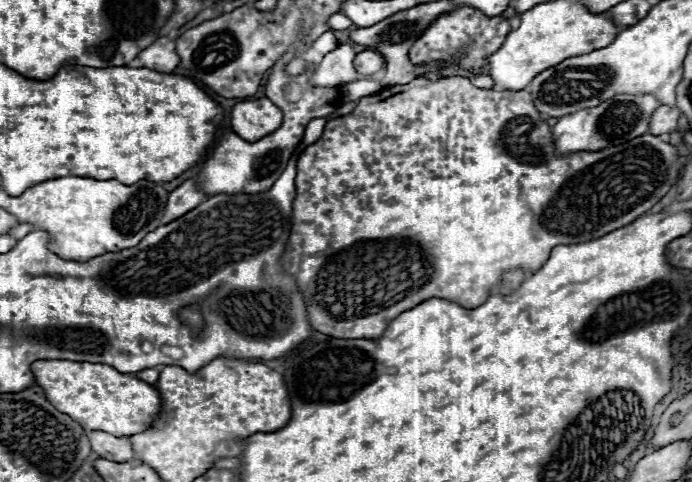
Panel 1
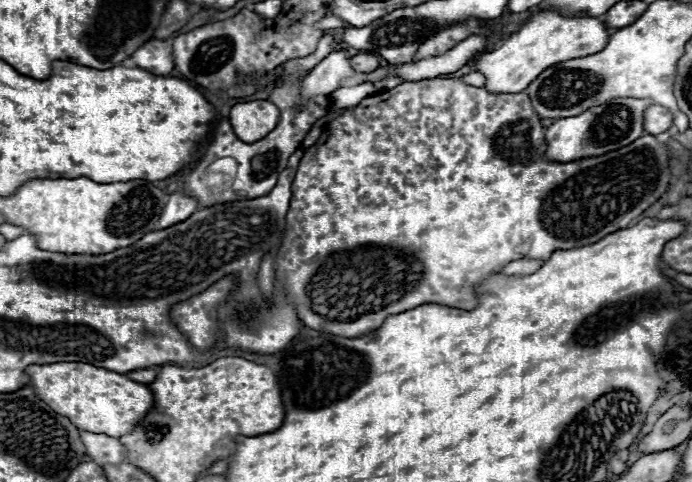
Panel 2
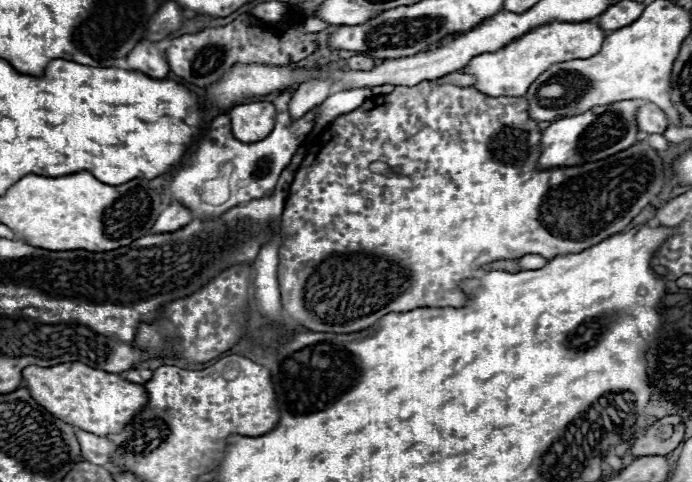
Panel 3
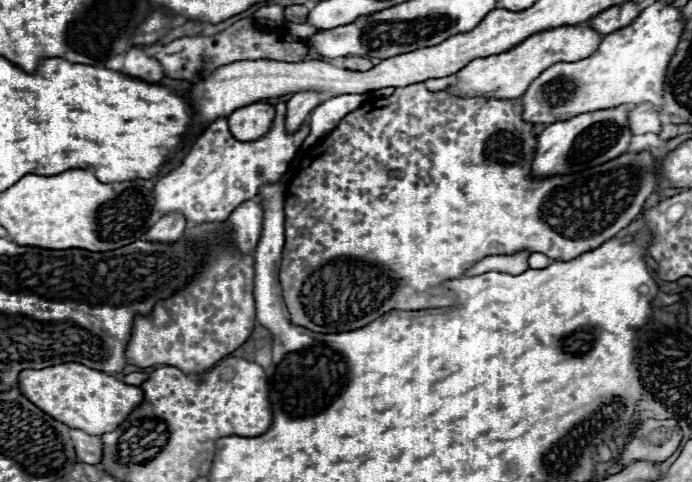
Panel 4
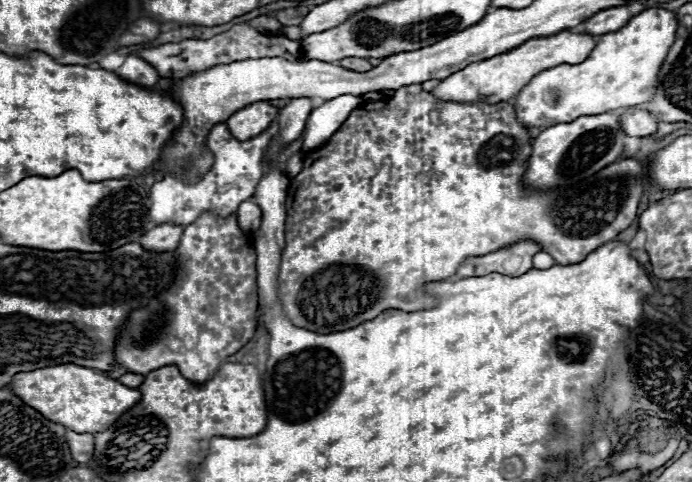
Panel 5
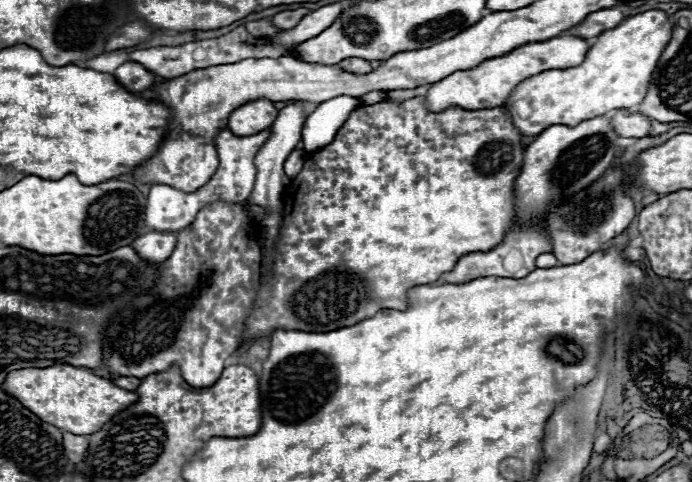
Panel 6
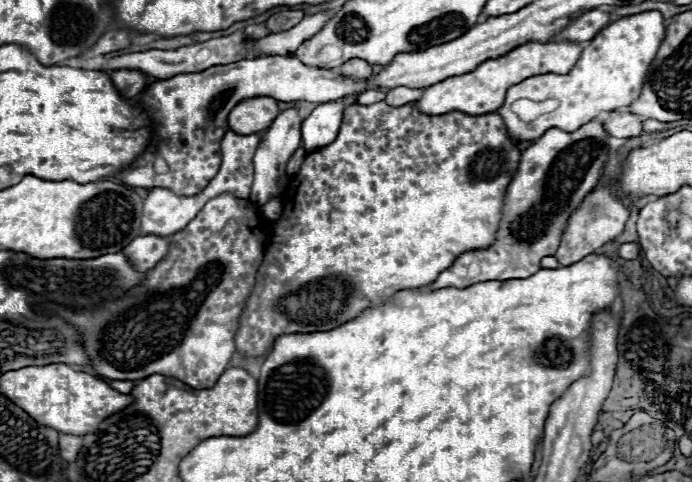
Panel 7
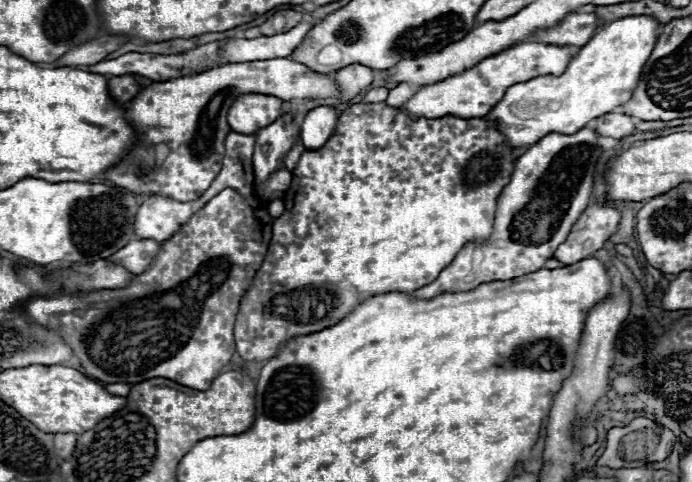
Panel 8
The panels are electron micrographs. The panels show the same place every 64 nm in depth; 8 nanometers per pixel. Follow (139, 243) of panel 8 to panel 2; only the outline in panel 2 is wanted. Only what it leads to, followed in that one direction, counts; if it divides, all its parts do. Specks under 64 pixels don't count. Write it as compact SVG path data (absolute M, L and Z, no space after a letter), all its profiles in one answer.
M176 192L170 196L166 208L162 210L160 214L160 220L158 220L158 230L160 228L170 228L178 222L184 222L188 216L192 216L192 212L198 208L198 202L188 198L186 194L182 192Z

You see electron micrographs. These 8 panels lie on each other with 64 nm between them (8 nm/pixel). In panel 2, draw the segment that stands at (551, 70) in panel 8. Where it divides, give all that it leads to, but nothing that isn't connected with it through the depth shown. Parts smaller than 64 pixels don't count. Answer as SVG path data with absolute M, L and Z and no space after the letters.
M540 12L534 14L518 32L514 32L504 44L492 52L480 54L478 60L474 60L474 70L480 72L486 78L486 90L490 94L520 94L528 88L528 84L544 72L544 68L550 68L552 64L558 64L560 60L572 60L572 56L590 56L592 52L600 52L604 44L608 44L608 28L600 18L592 16L562 16L558 12Z

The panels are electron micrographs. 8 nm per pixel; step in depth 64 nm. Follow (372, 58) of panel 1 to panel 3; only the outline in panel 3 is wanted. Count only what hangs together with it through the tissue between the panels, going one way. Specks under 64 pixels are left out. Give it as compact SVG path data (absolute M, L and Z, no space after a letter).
M352 56L346 60L346 66L352 70L352 68L360 68L360 70L368 70L368 68L374 68L374 60L370 56Z

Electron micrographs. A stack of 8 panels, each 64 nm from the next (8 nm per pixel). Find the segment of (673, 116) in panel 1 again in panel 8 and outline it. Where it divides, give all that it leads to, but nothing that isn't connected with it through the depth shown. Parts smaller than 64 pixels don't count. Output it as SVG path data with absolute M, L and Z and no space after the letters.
M608 112L604 116L598 116L596 120L590 122L590 126L596 130L596 134L616 138L616 140L636 132L634 120L630 116L624 116L624 114L618 114L618 112Z

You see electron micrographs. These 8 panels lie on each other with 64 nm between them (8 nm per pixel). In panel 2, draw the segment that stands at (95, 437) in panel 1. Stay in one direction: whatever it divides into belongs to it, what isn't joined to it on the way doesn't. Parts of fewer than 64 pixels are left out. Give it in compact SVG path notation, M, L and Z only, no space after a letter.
M80 432L80 436L86 446L86 456L96 464L120 464L124 460L124 446L118 438L92 432Z

